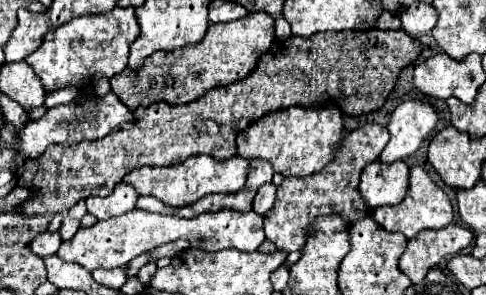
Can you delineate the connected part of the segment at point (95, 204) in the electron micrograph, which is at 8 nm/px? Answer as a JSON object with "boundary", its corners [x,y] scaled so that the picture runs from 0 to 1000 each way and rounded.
{"boundary":[[[245,620],[224,668],[183,668],[175,675],[175,688],[187,729],[195,729],[204,749],[216,749],[274,715],[282,695],[282,675],[286,661],[274,634],[265,634],[261,620]]]}

